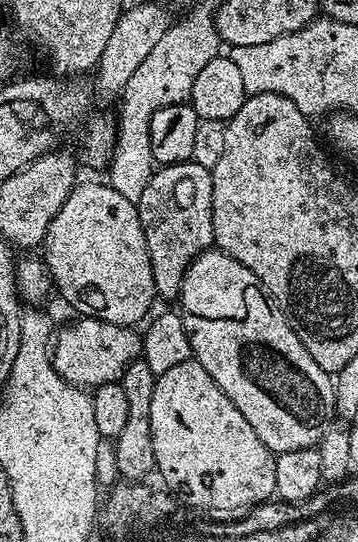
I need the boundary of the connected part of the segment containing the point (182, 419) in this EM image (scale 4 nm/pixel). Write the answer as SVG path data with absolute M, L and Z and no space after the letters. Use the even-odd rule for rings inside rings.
M191 358L180 362L180 366L164 370L164 374L155 379L148 415L152 426L152 450L157 475L162 475L163 482L184 503L203 508L206 514L230 514L269 501L274 496L275 453L270 452L268 446L260 442L260 438L256 438L256 430L248 426L244 414L236 410L232 398L228 398L228 394L224 394L224 390L212 382L212 374L208 374L208 370L204 370L198 360Z

